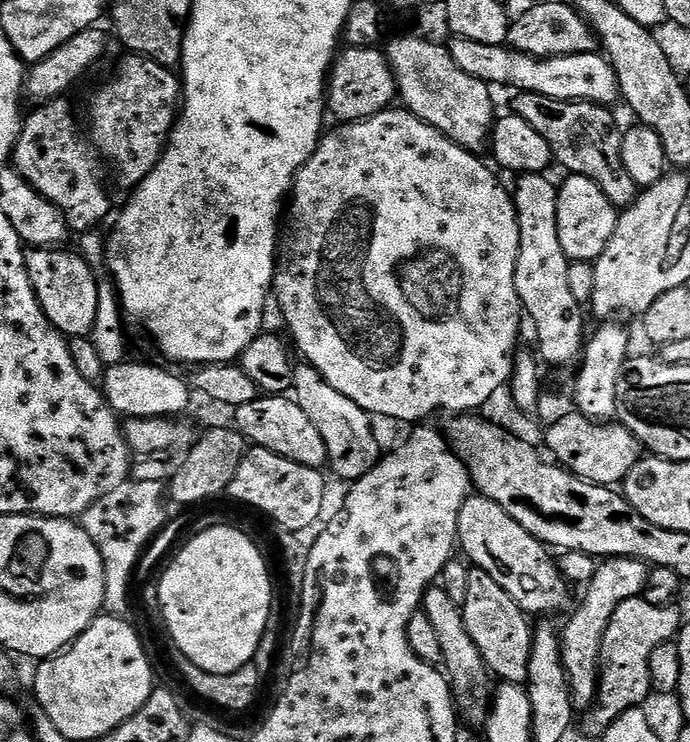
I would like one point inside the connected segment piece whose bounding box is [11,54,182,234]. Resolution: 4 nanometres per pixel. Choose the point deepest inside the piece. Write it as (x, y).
(130, 118)

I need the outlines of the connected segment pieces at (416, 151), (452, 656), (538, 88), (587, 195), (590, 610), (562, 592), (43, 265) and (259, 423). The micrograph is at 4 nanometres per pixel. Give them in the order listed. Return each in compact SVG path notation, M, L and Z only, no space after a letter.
M385 110L379 112L378 115L372 116L369 120L358 120L355 122L344 122L336 128L332 133L321 135L320 144L316 147L315 154L308 159L302 166L302 170L296 175L295 182L292 183L292 191L290 193L290 212L292 208L292 217L287 217L286 227L282 232L282 243L278 248L278 259L276 262L276 278L274 281L274 300L280 303L280 312L284 315L284 320L288 323L287 335L290 337L291 343L294 345L295 351L300 352L305 361L313 364L322 374L322 378L326 382L330 382L330 386L334 386L334 390L338 390L338 394L346 394L346 398L350 398L350 402L358 402L358 406L362 406L362 410L366 410L373 417L385 416L388 420L412 420L408 422L424 422L431 412L452 412L448 414L472 414L480 408L500 387L507 385L512 379L512 366L514 363L514 353L517 351L516 339L520 336L520 316L522 320L522 305L518 298L518 290L516 289L516 267L518 266L518 246L520 245L520 227L516 221L516 206L513 197L496 181L496 176L483 164L481 158L475 152L469 152L467 148L458 146L450 138L446 138L437 128L430 126L426 122L422 122L417 116L407 110L399 110L400 112L392 112L393 110Z
M433 586L424 593L422 611L426 614L426 618L430 618L434 631L438 633L438 643L442 646L444 659L442 668L451 683L459 711L463 715L465 712L474 723L483 725L490 707L490 688L488 692L490 673L484 665L478 646L474 646L474 638L466 634L463 607L450 598L444 587Z
M461 36L449 39L446 47L450 58L470 78L478 78L489 86L509 84L512 90L537 92L546 98L559 100L585 100L591 104L612 106L621 99L616 72L603 55L596 52L574 54L573 56L549 56L537 58L518 52L511 46L474 42L474 38Z
M569 175L558 188L558 242L572 262L595 262L616 229L618 209L590 178Z
M625 556L604 558L597 563L594 578L586 585L588 593L584 596L584 605L569 618L564 632L562 628L560 658L568 675L573 709L587 710L592 707L592 701L596 698L596 686L600 683L600 647L606 634L606 626L614 610L618 610L622 602L635 600L643 593L649 571L649 565L643 560Z
M479 494L469 495L458 514L456 539L459 551L464 551L475 567L486 570L486 574L490 574L490 578L494 578L494 582L518 602L523 612L533 617L544 616L547 612L560 612L567 606L573 589L561 574L553 553L534 538L534 534L522 530L522 526L498 506L498 502Z
M64 246L32 248L25 255L24 265L28 271L34 294L50 323L65 338L87 337L102 310L102 304L100 304L101 285L90 270L90 266L81 258L79 251L67 252L68 250Z
M262 394L254 402L246 402L246 406L235 409L234 416L235 427L243 434L245 441L255 447L282 454L282 458L290 458L302 466L323 469L327 465L326 442L322 442L322 434L318 434L314 422L306 418L306 410L302 410L295 399L284 394Z

